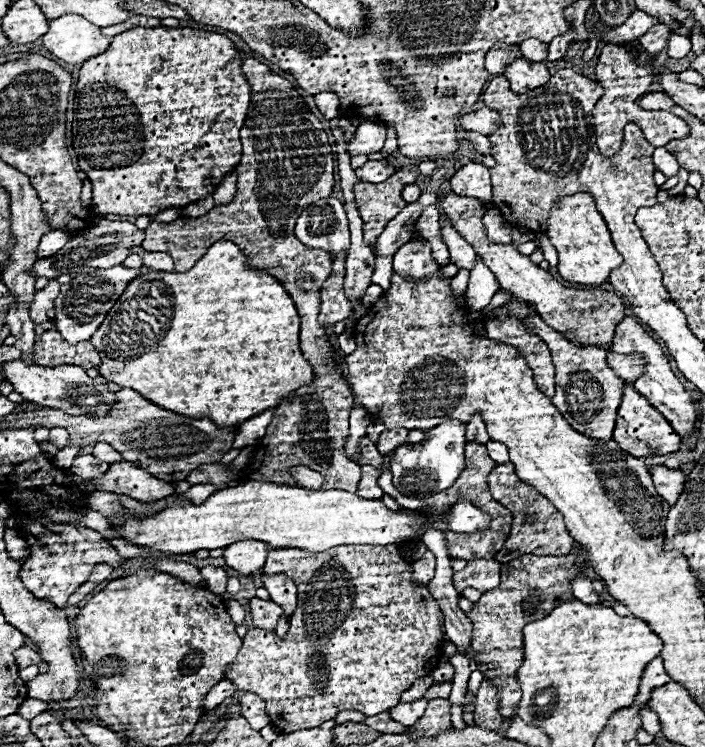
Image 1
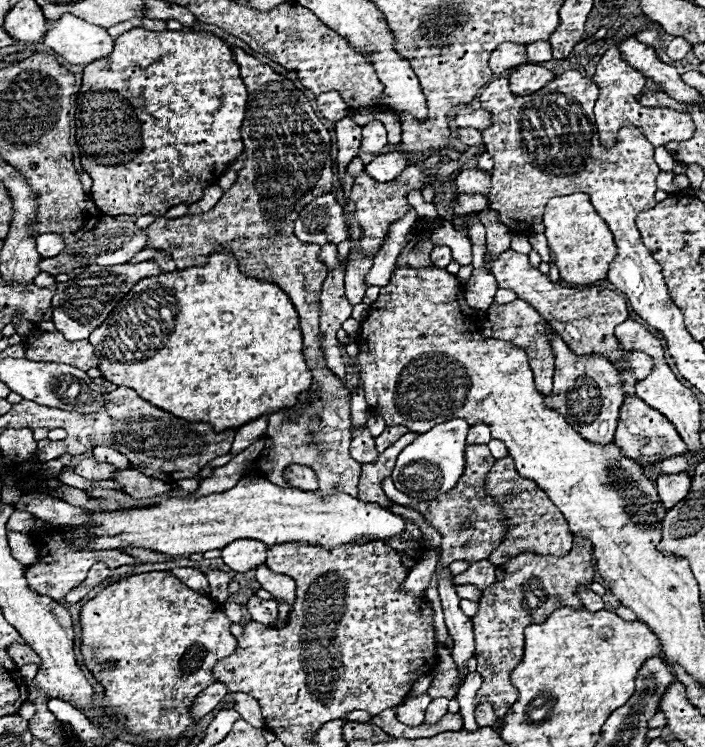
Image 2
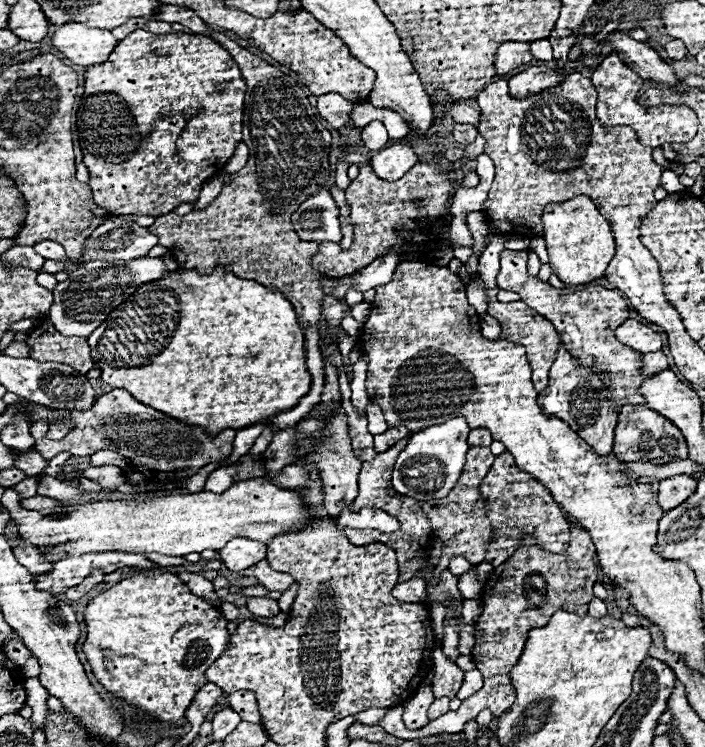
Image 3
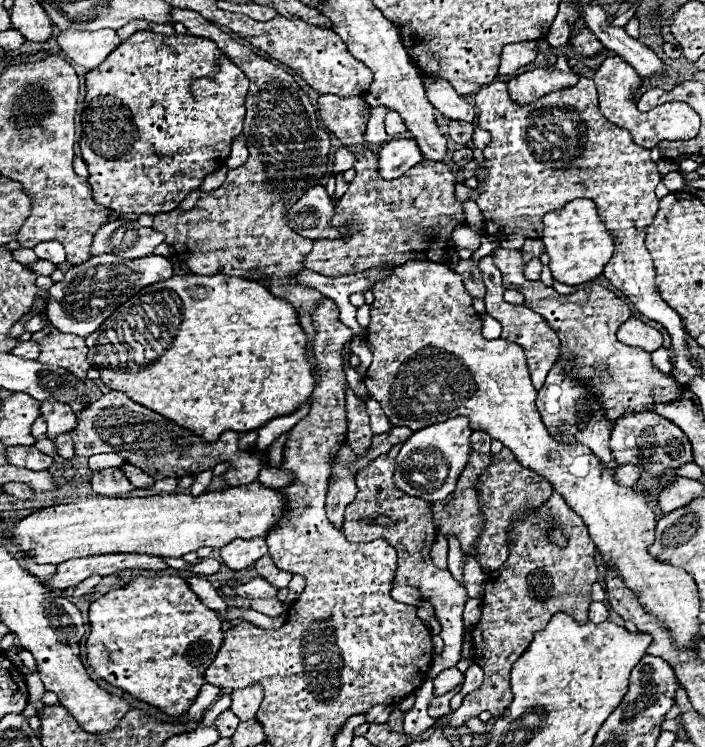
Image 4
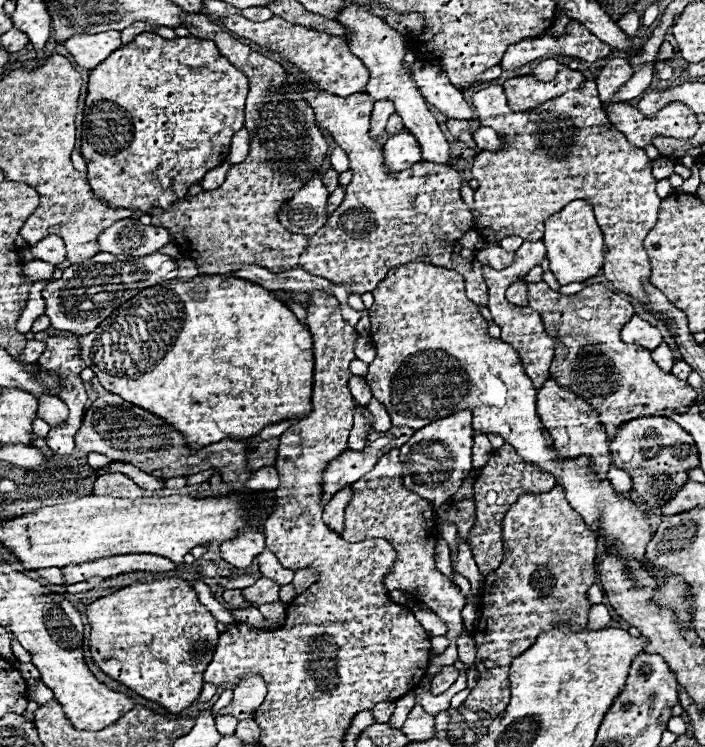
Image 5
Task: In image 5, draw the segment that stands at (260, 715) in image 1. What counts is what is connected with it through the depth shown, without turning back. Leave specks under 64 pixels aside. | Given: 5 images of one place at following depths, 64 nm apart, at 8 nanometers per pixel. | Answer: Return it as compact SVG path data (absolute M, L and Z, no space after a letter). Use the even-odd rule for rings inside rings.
M250 674L246 678L242 678L236 686L234 686L234 698L232 702L222 708L218 712L218 716L234 716L238 720L246 720L246 718L252 718L256 708L264 702L264 696L266 696L266 684L264 680L260 680L260 674Z

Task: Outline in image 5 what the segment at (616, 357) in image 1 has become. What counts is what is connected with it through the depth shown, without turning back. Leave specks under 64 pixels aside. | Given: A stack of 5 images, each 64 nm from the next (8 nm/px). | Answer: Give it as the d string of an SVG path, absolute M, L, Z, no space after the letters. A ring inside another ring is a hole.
M662 342L658 348L652 350L652 360L654 360L660 368L664 368L664 370L672 370L676 358L674 358L672 348L670 348L666 342Z

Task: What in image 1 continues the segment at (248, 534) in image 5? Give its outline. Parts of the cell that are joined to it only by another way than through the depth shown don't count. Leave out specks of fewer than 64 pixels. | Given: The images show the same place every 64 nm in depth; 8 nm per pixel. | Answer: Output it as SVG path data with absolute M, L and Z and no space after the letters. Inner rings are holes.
M240 540L224 548L224 562L240 574L258 572L264 566L268 546L260 540Z

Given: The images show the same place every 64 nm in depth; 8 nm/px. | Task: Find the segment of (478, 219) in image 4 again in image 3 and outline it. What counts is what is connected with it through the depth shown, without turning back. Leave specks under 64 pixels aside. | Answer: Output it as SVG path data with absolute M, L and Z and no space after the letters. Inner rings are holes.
M472 210L466 214L466 222L468 222L468 228L474 236L474 250L478 252L484 242L484 236L488 236L488 226L484 222L484 214L480 210Z

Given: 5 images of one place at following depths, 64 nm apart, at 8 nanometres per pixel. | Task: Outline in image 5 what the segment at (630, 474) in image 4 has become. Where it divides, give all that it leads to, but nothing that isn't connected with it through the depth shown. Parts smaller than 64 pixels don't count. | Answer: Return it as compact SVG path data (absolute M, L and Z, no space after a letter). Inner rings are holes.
M612 466L608 472L608 480L612 482L612 486L616 488L616 492L628 492L632 488L632 480L628 476L628 472Z

